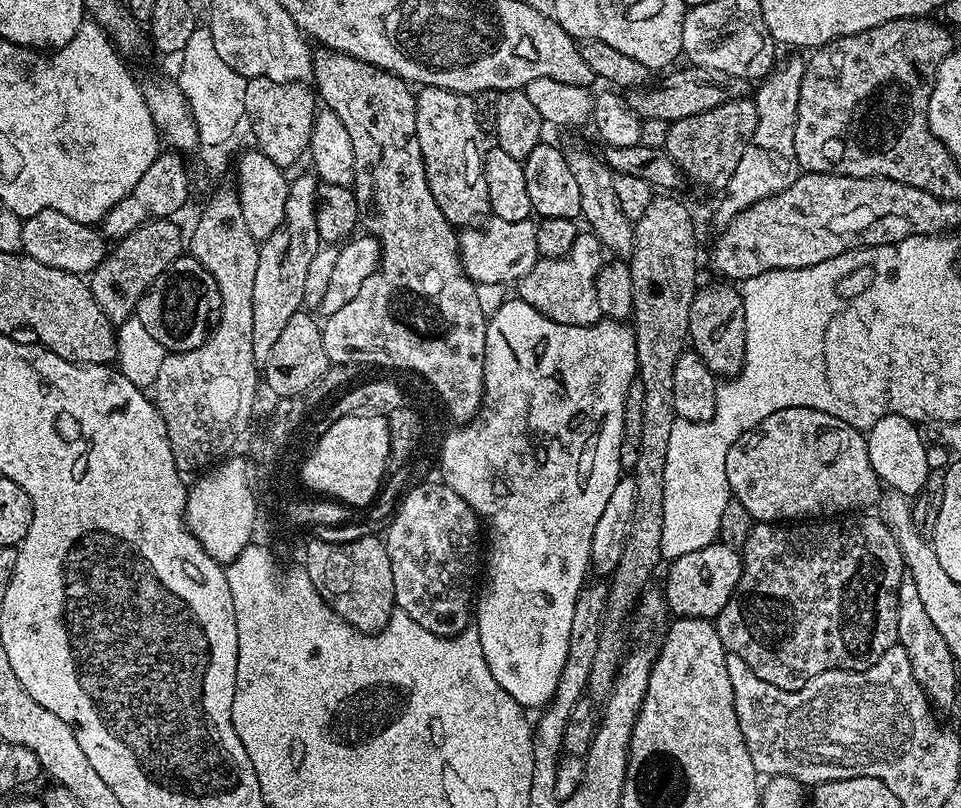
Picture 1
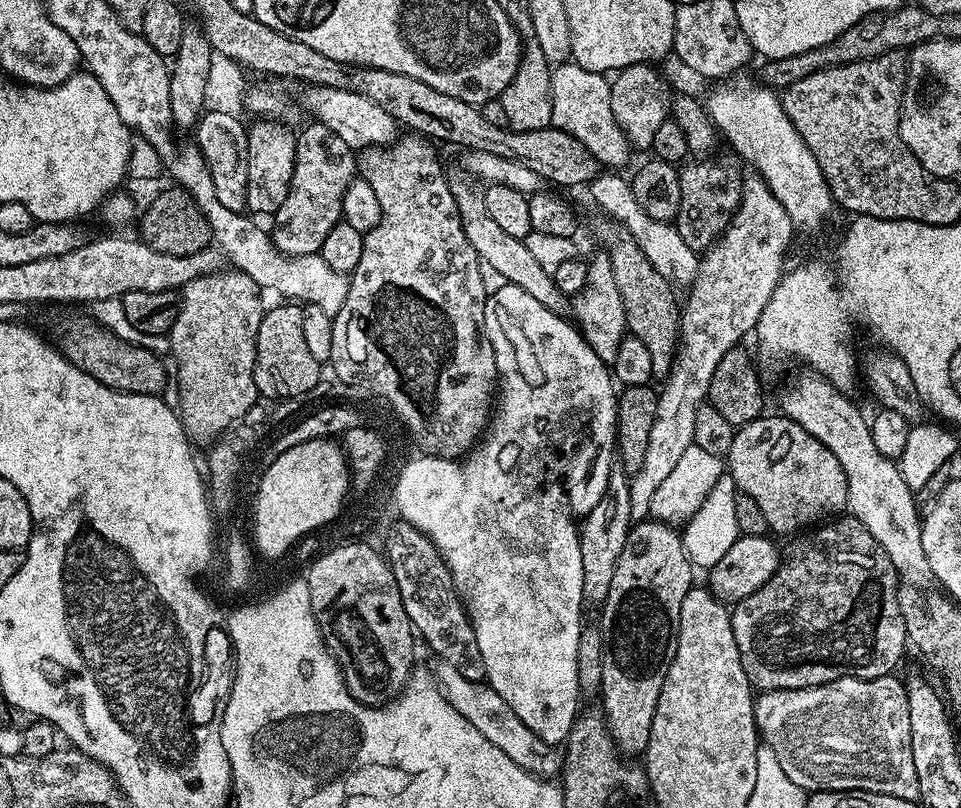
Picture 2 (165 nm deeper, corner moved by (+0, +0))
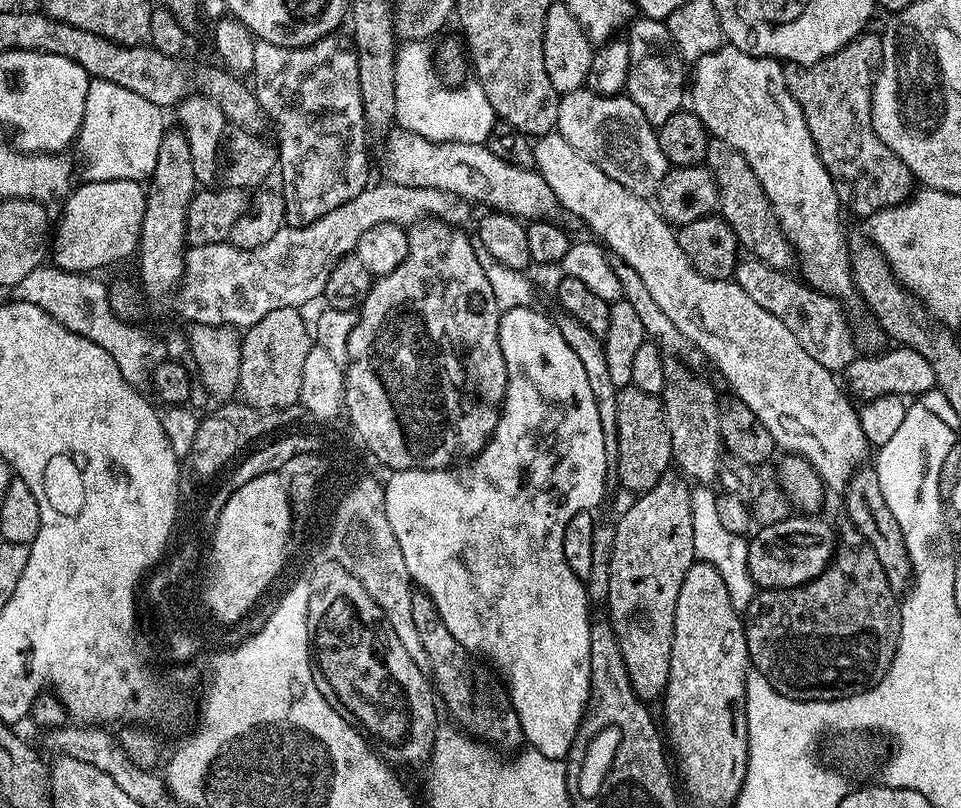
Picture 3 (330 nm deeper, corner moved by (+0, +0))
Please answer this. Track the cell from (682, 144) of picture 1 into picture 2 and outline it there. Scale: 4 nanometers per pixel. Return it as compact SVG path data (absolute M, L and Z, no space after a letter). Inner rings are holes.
M735 155L720 156L717 160L704 158L701 164L688 162L679 169L680 205L674 221L678 234L682 234L682 242L690 246L697 254L703 254L719 240L720 235L728 229L732 213L740 205L741 185L736 184Z

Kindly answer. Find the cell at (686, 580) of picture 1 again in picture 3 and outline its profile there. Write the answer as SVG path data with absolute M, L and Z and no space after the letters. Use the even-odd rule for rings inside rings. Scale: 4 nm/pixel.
M793 514L788 519L777 524L765 524L759 529L756 537L748 540L748 565L750 574L754 578L757 589L766 588L793 588L805 584L822 574L832 562L838 547L837 529L832 529L821 517L816 514Z

